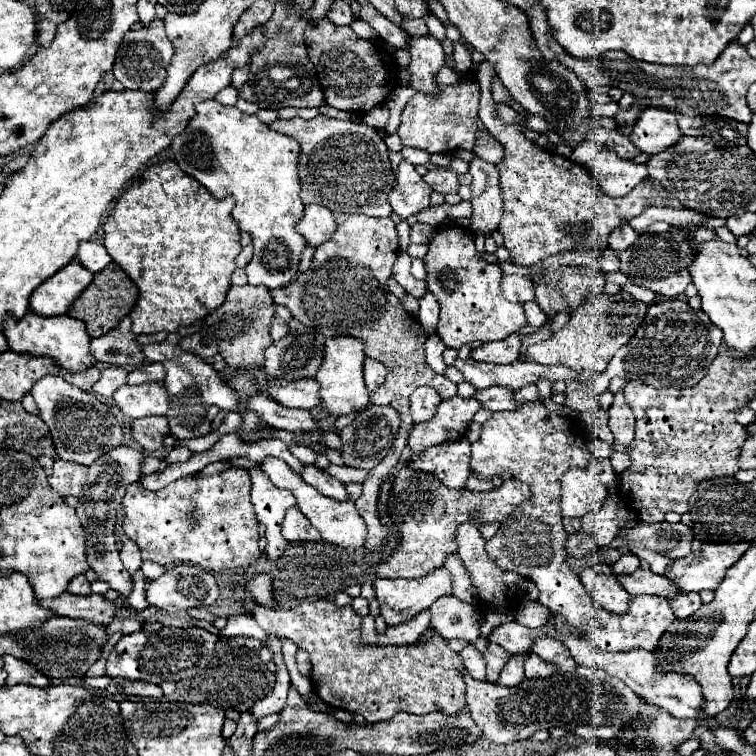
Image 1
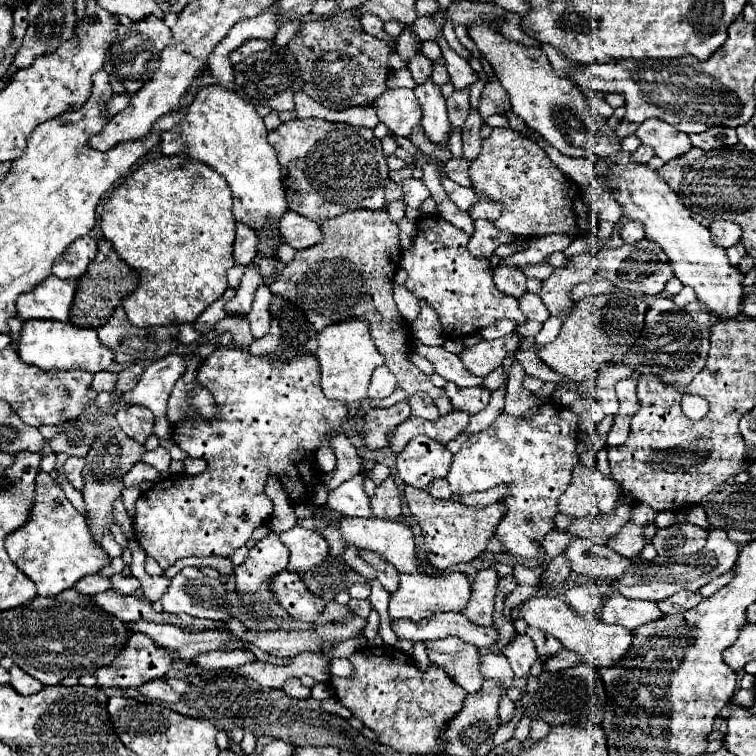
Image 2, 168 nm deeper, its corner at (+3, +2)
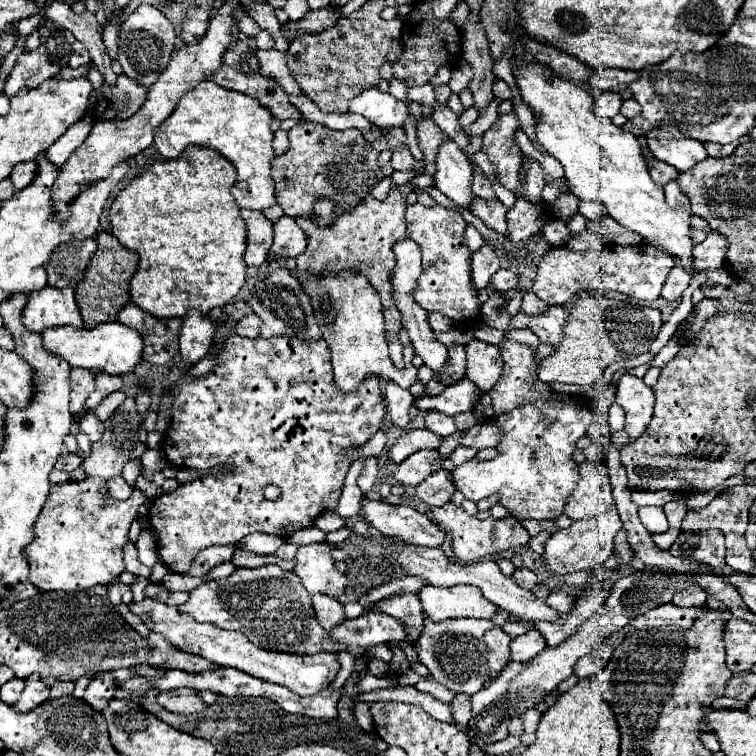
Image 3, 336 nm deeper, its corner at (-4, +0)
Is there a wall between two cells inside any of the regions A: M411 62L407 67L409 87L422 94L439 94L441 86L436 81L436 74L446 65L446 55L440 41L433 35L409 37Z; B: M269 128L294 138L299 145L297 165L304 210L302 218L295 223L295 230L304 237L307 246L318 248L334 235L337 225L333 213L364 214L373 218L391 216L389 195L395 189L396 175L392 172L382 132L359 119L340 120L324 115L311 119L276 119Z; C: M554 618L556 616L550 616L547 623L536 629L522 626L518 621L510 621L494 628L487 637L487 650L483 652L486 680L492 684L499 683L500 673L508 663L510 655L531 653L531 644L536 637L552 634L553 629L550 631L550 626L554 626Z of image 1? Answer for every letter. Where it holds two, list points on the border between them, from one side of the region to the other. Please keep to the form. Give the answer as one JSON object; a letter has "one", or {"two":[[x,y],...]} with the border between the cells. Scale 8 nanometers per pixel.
{"A":"one","B":{"two":[[304,205],[323,205],[332,213]]},"C":{"two":[[487,641],[500,645],[511,654]]}}

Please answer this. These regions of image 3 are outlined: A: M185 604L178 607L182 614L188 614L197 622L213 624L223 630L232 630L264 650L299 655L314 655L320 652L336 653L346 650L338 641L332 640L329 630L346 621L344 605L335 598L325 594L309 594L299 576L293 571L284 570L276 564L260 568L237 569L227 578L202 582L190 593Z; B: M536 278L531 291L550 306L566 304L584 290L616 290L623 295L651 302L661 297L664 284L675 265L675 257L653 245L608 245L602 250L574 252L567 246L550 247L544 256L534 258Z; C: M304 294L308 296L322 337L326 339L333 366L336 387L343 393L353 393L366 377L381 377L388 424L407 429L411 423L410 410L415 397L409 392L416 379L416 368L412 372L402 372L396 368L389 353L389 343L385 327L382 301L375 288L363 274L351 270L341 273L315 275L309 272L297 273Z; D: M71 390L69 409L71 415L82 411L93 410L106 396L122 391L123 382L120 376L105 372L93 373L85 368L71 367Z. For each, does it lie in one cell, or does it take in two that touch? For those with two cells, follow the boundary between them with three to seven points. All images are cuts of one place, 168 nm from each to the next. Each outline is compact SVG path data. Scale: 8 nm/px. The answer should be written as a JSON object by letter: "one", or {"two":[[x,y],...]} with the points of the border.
{"A":{"two":[[311,595],[314,615],[319,623],[328,631]]},"B":"one","C":{"two":[[385,380],[393,380],[401,387],[408,389]]},"D":{"two":[[95,373],[94,388],[84,402],[85,408]]}}

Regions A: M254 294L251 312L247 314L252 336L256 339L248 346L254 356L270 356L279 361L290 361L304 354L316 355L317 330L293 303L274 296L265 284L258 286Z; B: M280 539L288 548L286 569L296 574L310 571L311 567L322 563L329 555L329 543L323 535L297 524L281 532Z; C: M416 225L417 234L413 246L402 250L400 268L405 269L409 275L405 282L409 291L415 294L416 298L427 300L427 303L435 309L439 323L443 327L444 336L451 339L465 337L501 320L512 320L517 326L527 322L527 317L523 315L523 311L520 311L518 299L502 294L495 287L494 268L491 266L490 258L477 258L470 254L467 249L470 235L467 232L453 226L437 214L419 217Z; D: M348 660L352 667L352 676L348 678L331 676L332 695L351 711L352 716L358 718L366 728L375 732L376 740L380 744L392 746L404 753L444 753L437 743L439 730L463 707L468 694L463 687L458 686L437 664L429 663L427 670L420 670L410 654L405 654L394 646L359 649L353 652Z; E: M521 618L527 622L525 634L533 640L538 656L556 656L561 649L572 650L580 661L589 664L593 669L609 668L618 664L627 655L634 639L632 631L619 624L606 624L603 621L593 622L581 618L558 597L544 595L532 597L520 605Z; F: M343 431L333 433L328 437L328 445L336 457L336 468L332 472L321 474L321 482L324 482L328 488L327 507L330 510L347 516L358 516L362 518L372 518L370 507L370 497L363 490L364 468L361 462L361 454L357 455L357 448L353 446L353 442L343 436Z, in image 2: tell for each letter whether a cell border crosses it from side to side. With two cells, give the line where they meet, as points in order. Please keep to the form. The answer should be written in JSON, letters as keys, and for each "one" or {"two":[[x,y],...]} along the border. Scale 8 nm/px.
{"A":{"two":[[273,294],[269,306],[270,328],[265,335],[256,339]]},"B":"one","C":"one","D":"one","E":{"two":[[528,626],[537,627],[552,635],[564,648]]},"F":{"two":[[362,473],[359,472],[353,475],[328,491]]}}

